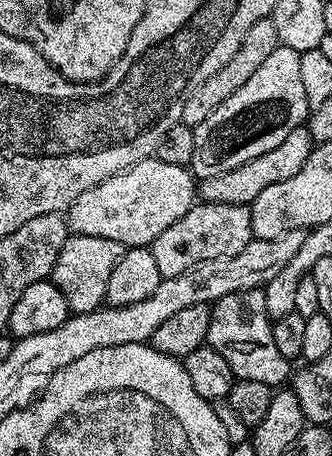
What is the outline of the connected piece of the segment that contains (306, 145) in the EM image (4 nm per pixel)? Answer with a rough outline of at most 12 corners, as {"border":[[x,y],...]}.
{"border":[[307,125],[278,148],[201,178],[214,204],[248,206],[270,184],[302,172],[314,143]]}

